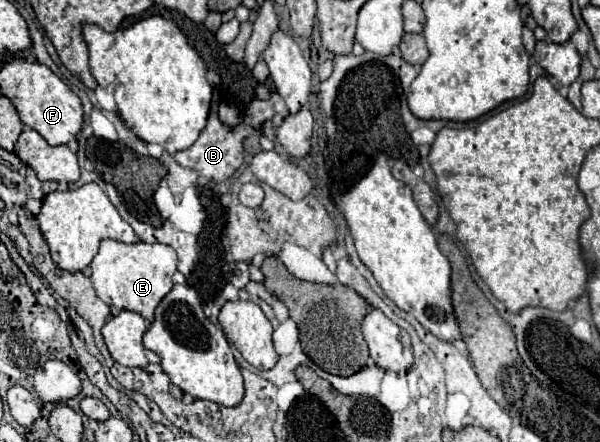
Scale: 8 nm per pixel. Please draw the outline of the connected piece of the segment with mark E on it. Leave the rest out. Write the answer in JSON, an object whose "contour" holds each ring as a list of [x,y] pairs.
{"contour":[[[103,240],[97,256],[91,262],[91,282],[97,296],[113,308],[135,310],[151,322],[155,306],[173,288],[171,276],[177,270],[177,252],[167,244],[133,242],[123,244],[117,240]]]}

